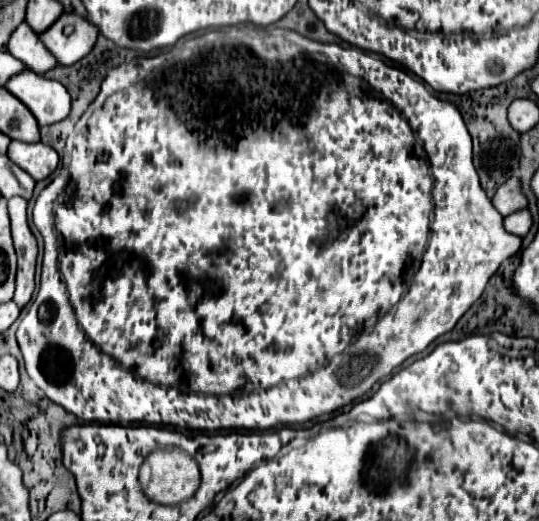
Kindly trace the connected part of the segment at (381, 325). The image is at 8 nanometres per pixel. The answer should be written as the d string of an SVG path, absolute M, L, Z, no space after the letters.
M233 26L221 32L207 32L203 36L191 38L185 44L177 44L173 50L161 52L151 58L143 56L143 58L133 58L129 62L123 62L119 68L113 68L107 74L101 86L101 94L89 106L87 114L83 114L83 118L77 122L73 146L75 148L71 152L69 178L63 182L59 180L51 182L49 184L51 188L45 188L39 194L33 208L33 222L45 240L43 272L41 272L37 298L31 304L29 314L19 324L17 342L23 352L25 368L31 380L45 392L49 400L53 400L55 404L61 404L67 412L75 414L79 420L85 420L85 422L103 422L103 424L121 424L121 426L139 422L149 426L173 426L173 428L191 428L191 430L221 430L221 428L269 430L279 424L301 424L311 418L331 414L351 404L355 398L361 398L363 394L367 394L375 382L387 378L407 358L423 352L437 336L453 330L457 320L483 294L489 278L497 272L501 262L517 254L523 242L523 238L503 228L503 216L495 210L495 206L483 192L479 184L479 176L473 166L473 158L471 158L471 136L465 128L465 122L459 110L453 106L453 103L439 99L421 80L395 66L385 64L377 54L359 50L359 48L341 48L339 44L323 44L309 38L305 40L293 30L277 30L277 34L273 34L271 30L263 30L263 28L257 32L247 32L247 28Z

